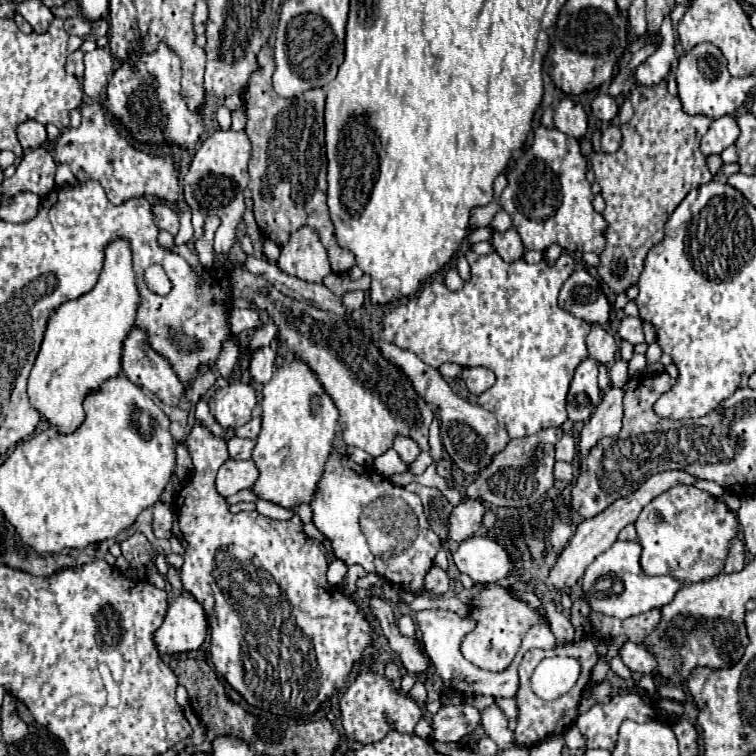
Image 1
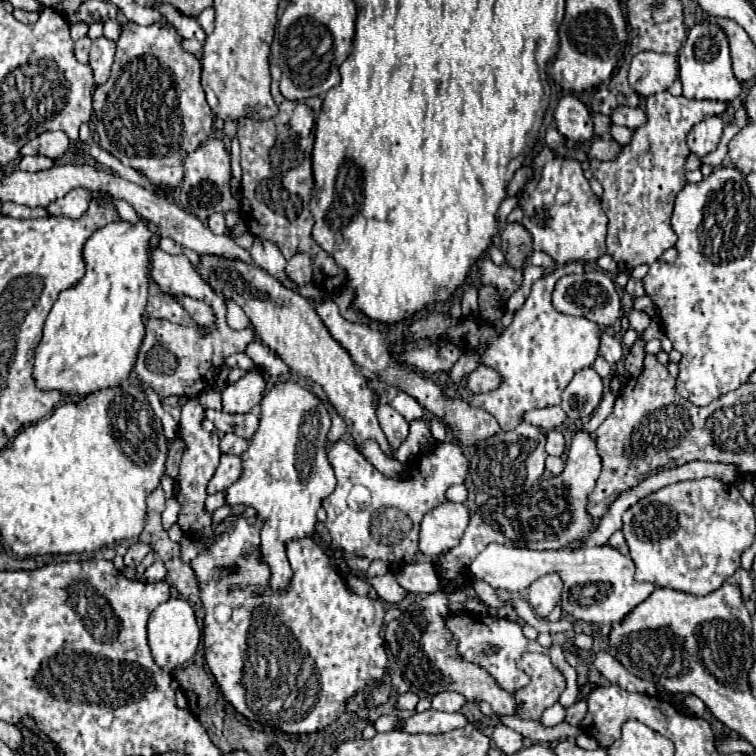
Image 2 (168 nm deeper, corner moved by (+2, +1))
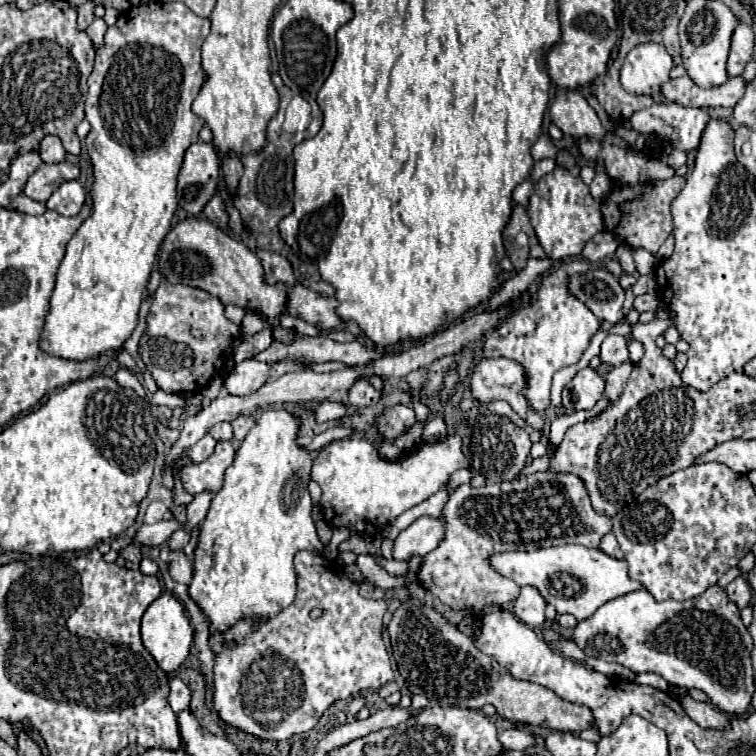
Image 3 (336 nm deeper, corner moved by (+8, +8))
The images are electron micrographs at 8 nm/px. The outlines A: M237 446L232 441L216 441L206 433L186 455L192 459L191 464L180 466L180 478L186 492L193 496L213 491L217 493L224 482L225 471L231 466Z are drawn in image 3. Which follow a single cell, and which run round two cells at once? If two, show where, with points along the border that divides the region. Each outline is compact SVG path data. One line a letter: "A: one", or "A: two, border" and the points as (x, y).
A: two, border (217, 441), (213, 451), (205, 459), (192, 463)

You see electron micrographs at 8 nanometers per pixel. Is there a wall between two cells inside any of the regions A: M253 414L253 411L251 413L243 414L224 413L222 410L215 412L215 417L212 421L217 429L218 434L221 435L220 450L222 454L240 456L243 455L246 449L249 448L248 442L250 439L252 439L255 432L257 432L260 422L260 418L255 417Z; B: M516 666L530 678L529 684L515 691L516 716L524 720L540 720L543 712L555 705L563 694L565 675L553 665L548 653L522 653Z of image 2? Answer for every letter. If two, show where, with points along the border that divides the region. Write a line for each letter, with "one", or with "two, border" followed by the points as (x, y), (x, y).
A: two, border (221, 435), (226, 432), (232, 432), (242, 436), (247, 442)
B: one

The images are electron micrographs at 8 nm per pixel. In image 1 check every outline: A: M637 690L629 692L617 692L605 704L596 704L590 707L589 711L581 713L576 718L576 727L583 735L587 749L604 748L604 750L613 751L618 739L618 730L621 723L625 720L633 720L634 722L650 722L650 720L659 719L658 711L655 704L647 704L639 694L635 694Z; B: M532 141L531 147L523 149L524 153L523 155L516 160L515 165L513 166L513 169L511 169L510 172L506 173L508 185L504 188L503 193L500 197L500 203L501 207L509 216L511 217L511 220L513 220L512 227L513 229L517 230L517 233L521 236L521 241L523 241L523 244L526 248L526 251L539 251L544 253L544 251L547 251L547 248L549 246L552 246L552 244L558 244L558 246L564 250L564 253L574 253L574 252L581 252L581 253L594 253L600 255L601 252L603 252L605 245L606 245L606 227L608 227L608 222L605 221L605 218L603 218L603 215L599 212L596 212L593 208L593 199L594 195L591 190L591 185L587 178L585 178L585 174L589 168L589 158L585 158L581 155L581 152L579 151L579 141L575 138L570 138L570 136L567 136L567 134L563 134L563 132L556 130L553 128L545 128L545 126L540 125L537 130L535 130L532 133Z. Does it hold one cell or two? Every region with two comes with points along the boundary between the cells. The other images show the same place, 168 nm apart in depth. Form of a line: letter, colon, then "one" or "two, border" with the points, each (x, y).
A: one
B: one

